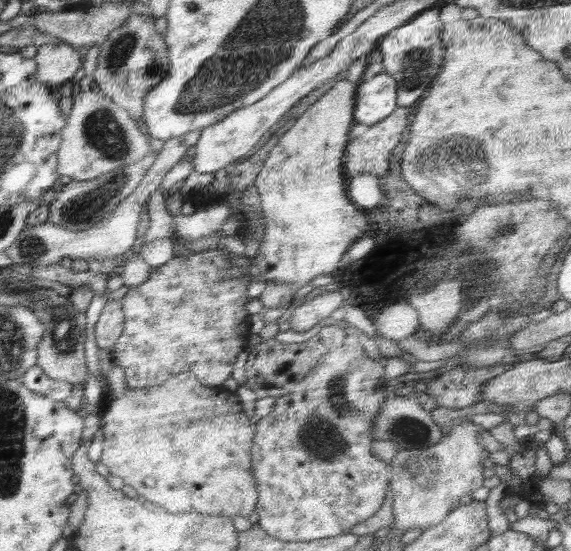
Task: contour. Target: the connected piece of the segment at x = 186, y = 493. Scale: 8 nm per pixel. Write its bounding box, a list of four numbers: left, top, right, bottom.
[101,372,258,517]

